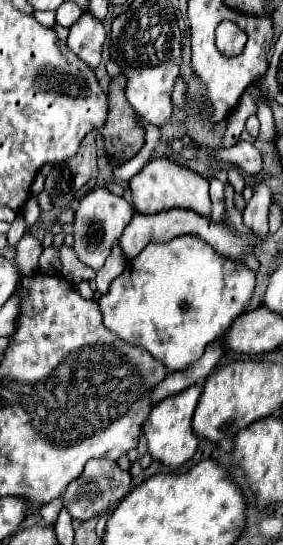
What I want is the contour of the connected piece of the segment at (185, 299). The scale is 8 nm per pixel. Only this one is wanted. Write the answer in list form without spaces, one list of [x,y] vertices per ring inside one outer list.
[[[185,234],[165,244],[149,244],[145,250],[125,268],[125,272],[111,284],[111,290],[101,296],[103,324],[109,332],[119,336],[127,344],[135,344],[151,352],[167,372],[177,372],[199,360],[203,348],[225,334],[231,322],[245,312],[245,306],[253,294],[255,274],[243,264],[231,262],[217,254],[199,236]]]

